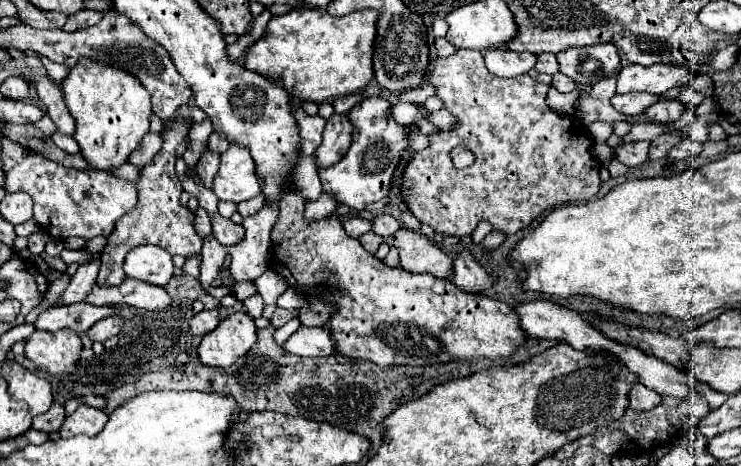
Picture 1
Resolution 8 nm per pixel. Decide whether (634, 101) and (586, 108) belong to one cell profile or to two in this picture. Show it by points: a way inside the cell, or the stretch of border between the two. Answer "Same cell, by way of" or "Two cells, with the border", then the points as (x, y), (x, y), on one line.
Two cells, with the border (616, 95), (613, 96), (613, 98), (611, 98), (611, 104), (613, 105), (613, 108), (617, 110), (617, 112), (620, 112), (624, 115), (642, 116)

